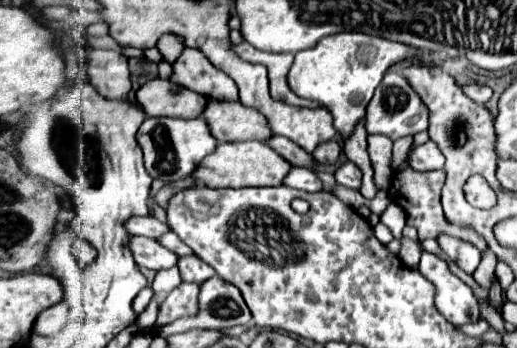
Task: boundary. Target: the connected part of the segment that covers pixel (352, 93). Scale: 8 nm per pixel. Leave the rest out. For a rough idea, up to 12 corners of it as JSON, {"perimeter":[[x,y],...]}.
{"perimeter":[[336,33],[296,53],[288,85],[346,139],[384,73],[422,49]]}

